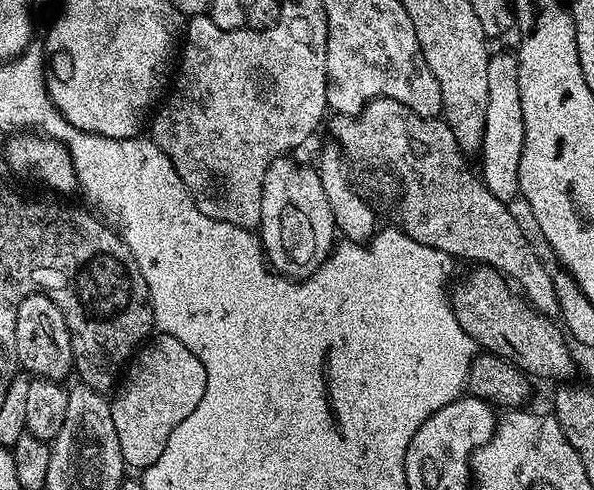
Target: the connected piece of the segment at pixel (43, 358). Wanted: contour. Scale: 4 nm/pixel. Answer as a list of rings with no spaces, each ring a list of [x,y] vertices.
[[[46,293],[29,295],[21,303],[16,313],[16,353],[23,372],[40,379],[65,380],[69,371],[76,367],[76,348],[70,340],[70,330],[66,324],[66,313],[61,306],[53,303]]]

